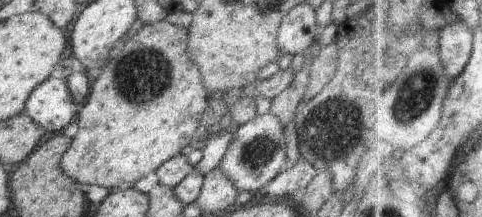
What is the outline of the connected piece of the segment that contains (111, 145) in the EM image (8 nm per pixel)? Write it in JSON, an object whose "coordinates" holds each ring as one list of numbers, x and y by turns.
{"coordinates":[[166,21,143,25,135,36,119,44,109,62,101,67,101,74,93,80,88,98,78,112,79,130,60,161,66,176,80,185,98,185,109,190,130,188,165,162,189,150,211,97,199,66,189,59,187,44,188,30]]}

